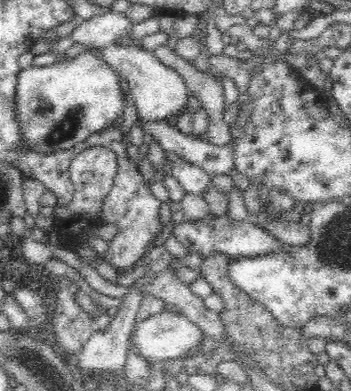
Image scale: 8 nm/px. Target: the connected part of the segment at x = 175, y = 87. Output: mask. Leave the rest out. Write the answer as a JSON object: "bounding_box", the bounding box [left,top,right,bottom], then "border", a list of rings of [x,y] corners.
{"bounding_box":[85,43,192,121],"border":[[[114,43],[106,46],[106,48],[91,48],[91,46],[85,48],[91,52],[99,52],[105,62],[108,62],[108,65],[120,75],[120,78],[126,78],[129,95],[134,100],[137,116],[141,120],[166,121],[169,116],[180,116],[180,114],[189,112],[188,100],[192,96],[192,91],[188,89],[184,77],[178,75],[176,70],[163,64],[153,52],[143,50],[134,44],[124,46]]]}

